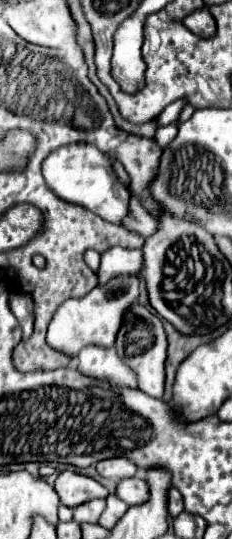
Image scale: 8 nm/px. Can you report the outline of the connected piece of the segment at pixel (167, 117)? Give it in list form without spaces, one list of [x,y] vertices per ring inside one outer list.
[[[175,101],[175,103],[167,105],[167,107],[159,113],[159,117],[155,119],[155,121],[157,121],[157,127],[165,127],[165,125],[173,123],[173,121],[179,117],[179,111],[183,109],[183,105],[185,105],[185,101]]]

